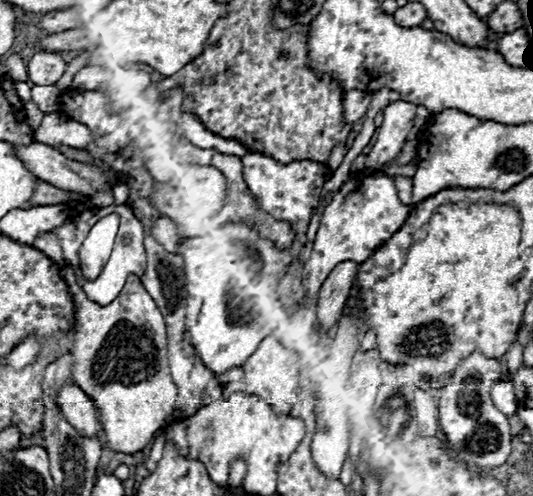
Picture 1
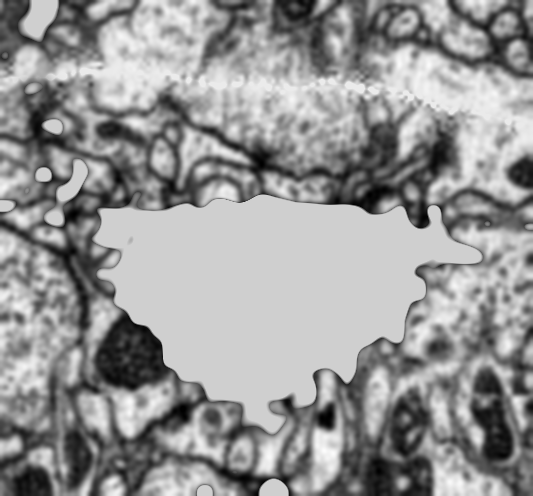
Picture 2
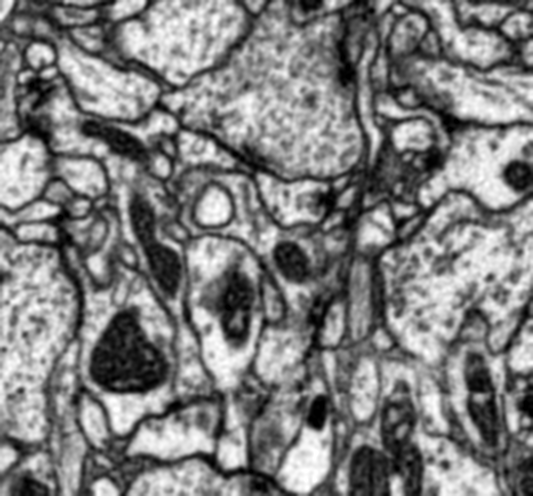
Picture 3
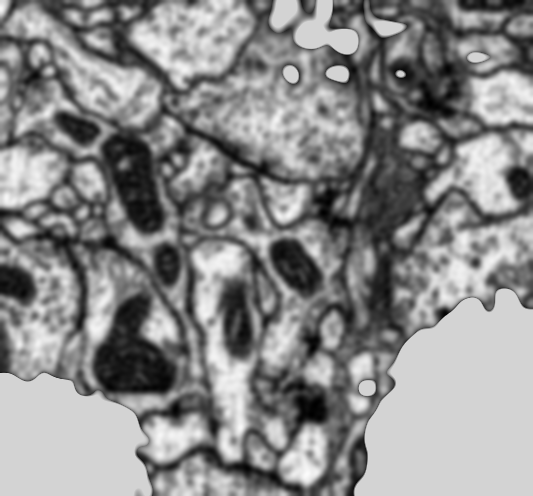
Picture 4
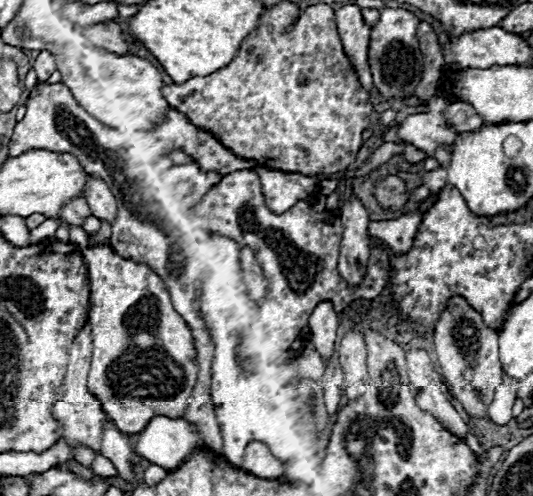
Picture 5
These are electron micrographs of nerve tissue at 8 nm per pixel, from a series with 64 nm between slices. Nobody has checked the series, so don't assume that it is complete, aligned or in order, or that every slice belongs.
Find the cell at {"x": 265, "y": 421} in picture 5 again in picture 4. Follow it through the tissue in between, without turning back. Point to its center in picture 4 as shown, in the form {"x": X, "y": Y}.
{"x": 223, "y": 299}

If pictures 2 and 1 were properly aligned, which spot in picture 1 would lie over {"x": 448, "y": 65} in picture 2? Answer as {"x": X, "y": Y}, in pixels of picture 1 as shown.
{"x": 451, "y": 56}

